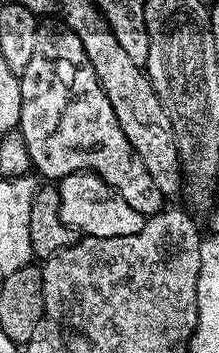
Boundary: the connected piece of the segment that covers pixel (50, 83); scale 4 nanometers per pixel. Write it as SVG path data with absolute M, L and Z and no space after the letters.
M44 21L40 25L37 45L22 72L19 87L21 116L17 130L25 140L32 167L47 177L44 179L58 180L81 168L90 168L117 191L129 208L137 208L145 216L164 209L161 188L153 184L153 176L149 176L149 168L145 168L133 144L125 140L81 40L62 21Z

